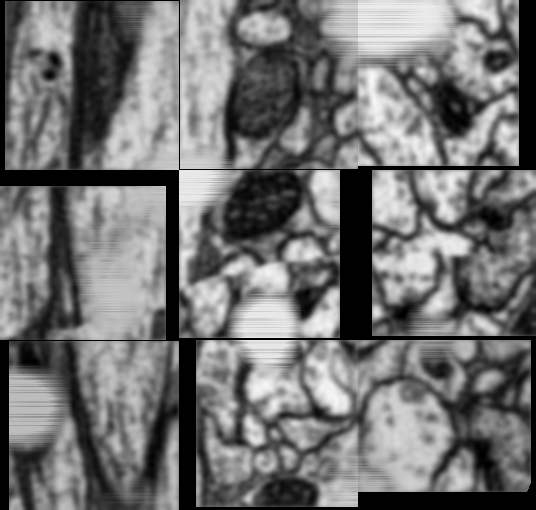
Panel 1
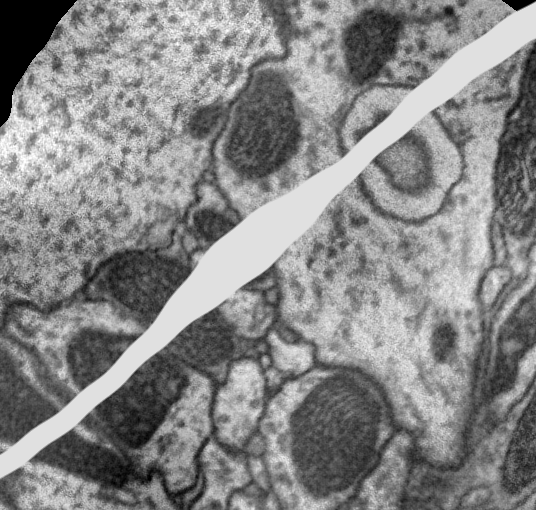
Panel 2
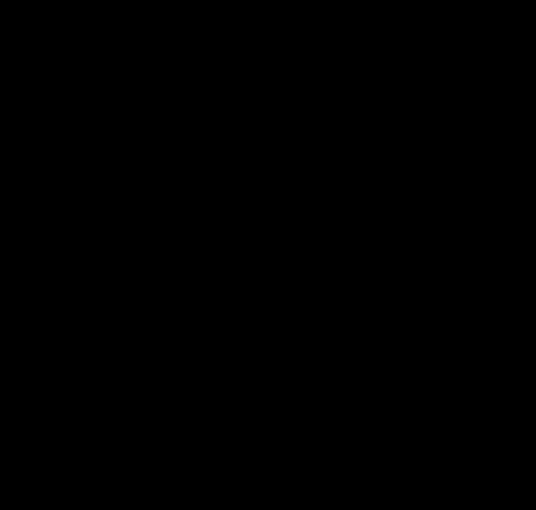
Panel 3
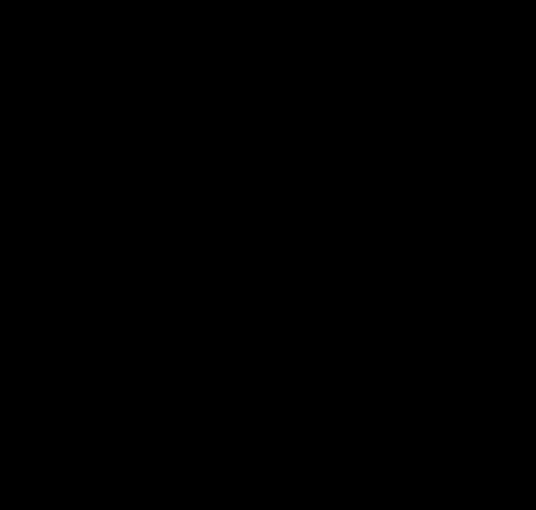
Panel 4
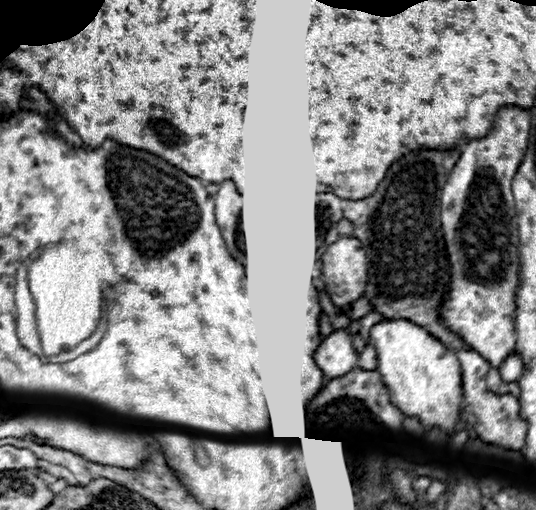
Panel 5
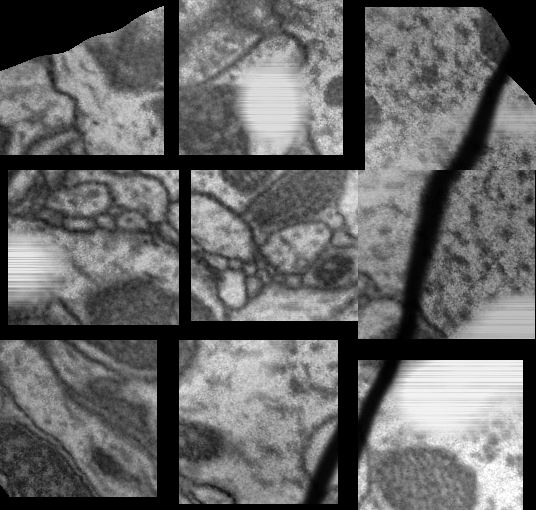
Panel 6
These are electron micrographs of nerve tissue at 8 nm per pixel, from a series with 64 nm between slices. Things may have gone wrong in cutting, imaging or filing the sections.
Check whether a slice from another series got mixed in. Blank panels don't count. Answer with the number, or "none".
1

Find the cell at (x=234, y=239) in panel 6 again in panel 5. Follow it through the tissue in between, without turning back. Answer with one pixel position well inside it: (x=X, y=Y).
(x=426, y=381)

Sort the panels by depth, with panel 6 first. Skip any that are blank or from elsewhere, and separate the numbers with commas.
6, 2, 5

